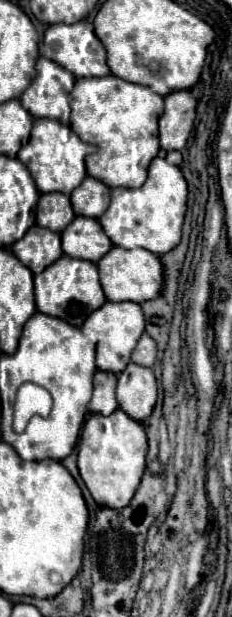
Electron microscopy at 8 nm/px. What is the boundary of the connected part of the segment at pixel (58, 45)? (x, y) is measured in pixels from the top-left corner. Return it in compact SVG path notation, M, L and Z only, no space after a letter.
M79 21L73 25L65 25L65 23L49 25L43 37L41 55L47 59L55 59L61 67L67 67L67 71L71 71L75 77L103 77L109 73L109 67L105 61L105 47L97 39L93 25L89 25L87 21Z

